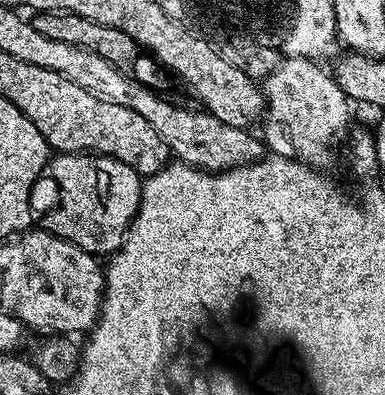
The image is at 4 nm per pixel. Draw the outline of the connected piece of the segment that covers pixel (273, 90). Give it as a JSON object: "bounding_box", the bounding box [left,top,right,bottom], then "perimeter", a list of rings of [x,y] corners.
{"bounding_box":[262,57,350,169],"perimeter":[[[295,57],[281,58],[276,67],[262,81],[265,112],[262,120],[264,127],[263,142],[267,150],[284,159],[297,159],[307,167],[328,169],[336,159],[336,142],[340,134],[348,127],[348,106],[350,100],[344,90],[336,84],[335,78],[322,71],[320,65],[311,59],[297,59]]]}

